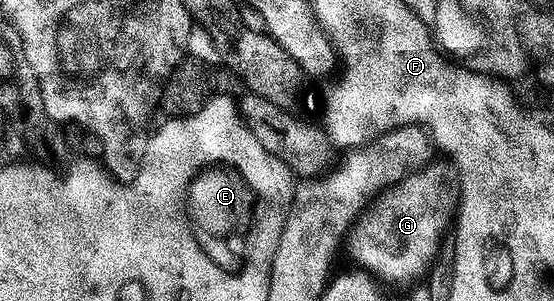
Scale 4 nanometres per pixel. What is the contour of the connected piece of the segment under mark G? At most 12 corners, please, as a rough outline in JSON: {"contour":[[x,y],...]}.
{"contour":[[436,161],[387,188],[350,232],[357,264],[407,284],[458,207]]}

